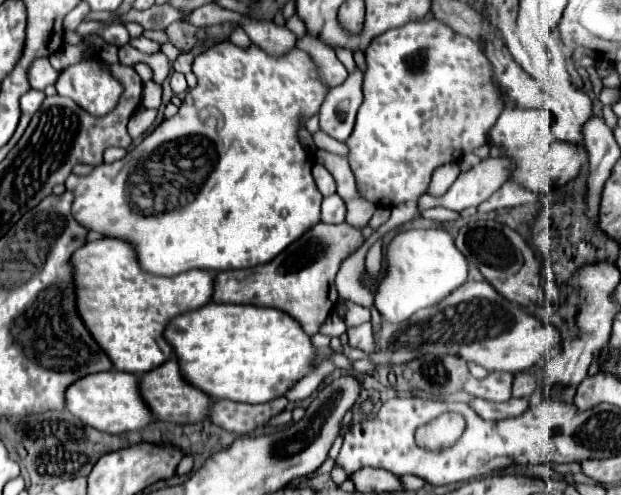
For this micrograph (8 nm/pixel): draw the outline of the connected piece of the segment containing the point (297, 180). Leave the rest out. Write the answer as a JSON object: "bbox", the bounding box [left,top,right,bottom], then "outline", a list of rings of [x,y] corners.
{"bbox":[66,44,328,276],"outline":[[[216,44],[194,58],[192,72],[198,78],[198,86],[186,94],[176,116],[172,116],[172,118],[164,120],[160,126],[156,126],[122,160],[116,160],[112,164],[98,164],[86,176],[70,174],[66,180],[66,190],[74,192],[72,216],[76,218],[76,222],[80,222],[88,230],[100,232],[104,236],[130,242],[136,250],[136,260],[140,262],[140,268],[144,272],[156,274],[156,276],[176,276],[180,272],[192,270],[192,268],[220,272],[220,270],[240,270],[240,268],[248,268],[248,266],[266,264],[272,258],[276,258],[276,254],[280,254],[286,246],[290,246],[296,238],[300,238],[300,234],[304,234],[304,230],[308,230],[308,226],[314,226],[316,222],[320,222],[322,194],[316,188],[314,178],[312,178],[314,158],[302,148],[302,144],[298,142],[298,136],[296,136],[298,126],[304,124],[310,116],[318,114],[318,108],[324,102],[324,96],[328,92],[328,88],[322,84],[322,80],[318,76],[318,68],[310,60],[310,56],[298,48],[292,48],[288,54],[274,58],[274,56],[268,56],[266,52],[262,52],[254,44],[248,50],[238,48],[234,44]]]}

